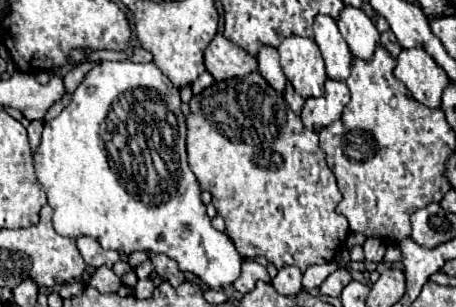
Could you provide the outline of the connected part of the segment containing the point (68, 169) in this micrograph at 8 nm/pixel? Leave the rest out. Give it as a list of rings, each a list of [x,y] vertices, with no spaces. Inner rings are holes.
[[[99,60],[85,74],[83,82],[77,86],[71,102],[63,108],[63,112],[45,124],[41,144],[35,152],[35,176],[45,188],[49,206],[55,210],[55,232],[69,238],[91,236],[103,248],[125,254],[131,254],[135,250],[163,252],[179,264],[181,272],[193,272],[201,278],[203,284],[213,290],[233,284],[241,274],[241,256],[237,254],[231,238],[211,226],[211,218],[207,216],[205,204],[201,202],[201,188],[187,162],[185,138],[187,124],[181,112],[179,90],[169,82],[167,76],[163,76],[163,72],[155,64]],[[135,88],[137,100],[129,100],[129,96],[125,96],[125,100],[115,100],[125,90]],[[121,184],[137,184],[137,196],[129,196],[129,192],[125,192]]]

